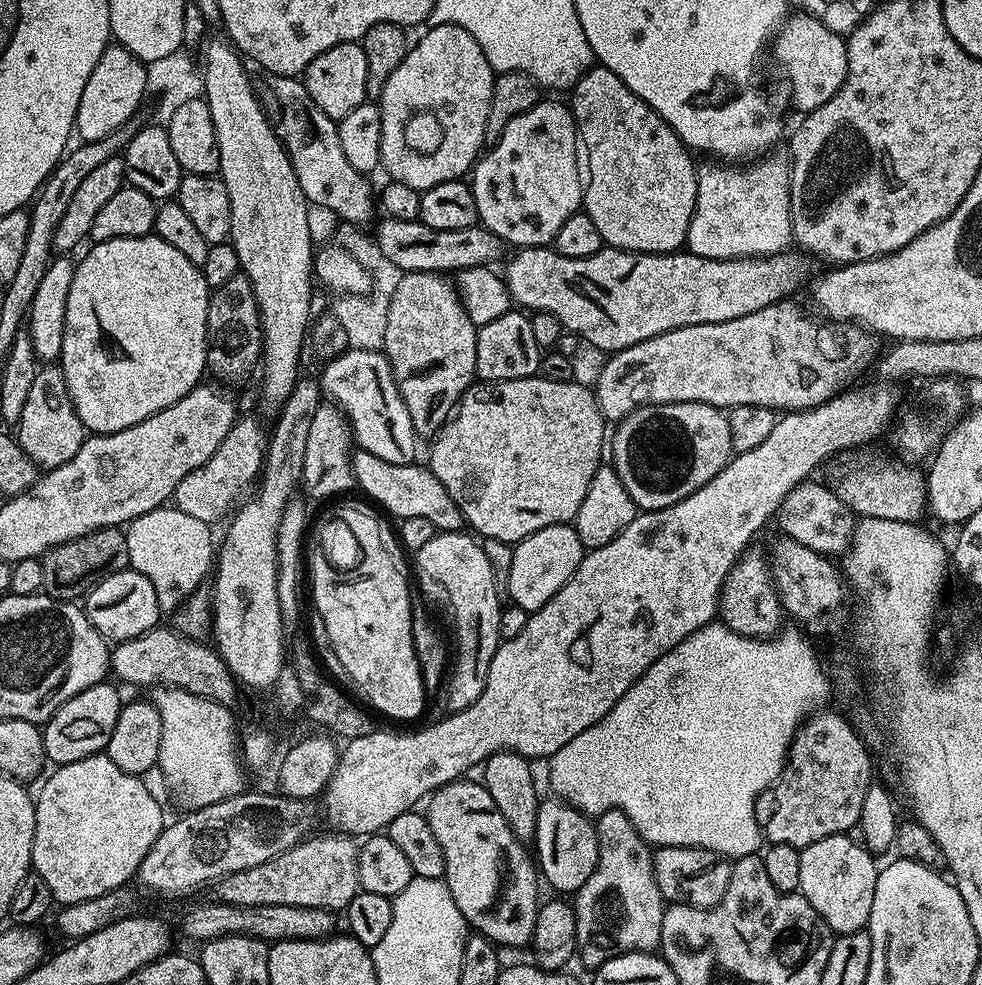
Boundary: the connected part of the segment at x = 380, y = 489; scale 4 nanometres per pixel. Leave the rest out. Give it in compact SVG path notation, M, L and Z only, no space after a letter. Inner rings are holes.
M363 450L353 451L351 455L355 483L369 496L365 497L379 505L385 513L393 512L400 520L427 518L428 521L434 522L437 530L442 532L458 532L465 527L466 521L464 515L460 513L460 507L456 505L454 498L450 498L446 486L438 482L431 467L419 468L419 463L416 462L411 464L386 462Z

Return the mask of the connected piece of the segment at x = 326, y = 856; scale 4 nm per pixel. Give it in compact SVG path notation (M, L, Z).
M347 834L335 835L313 835L270 862L262 862L262 866L223 877L218 884L219 899L238 906L300 906L333 914L339 913L339 908L340 911L347 909L356 893L361 891L358 876L361 845Z

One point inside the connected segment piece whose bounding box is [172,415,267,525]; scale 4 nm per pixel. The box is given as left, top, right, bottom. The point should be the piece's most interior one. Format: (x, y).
(207, 493)

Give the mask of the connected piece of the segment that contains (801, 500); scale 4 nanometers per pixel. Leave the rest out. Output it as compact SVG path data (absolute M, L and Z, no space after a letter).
M805 482L800 484L780 503L778 521L785 528L791 539L802 542L802 546L810 546L810 550L820 553L825 558L832 558L847 553L852 546L853 537L858 527L857 513L839 495L836 496L828 488L820 484Z

